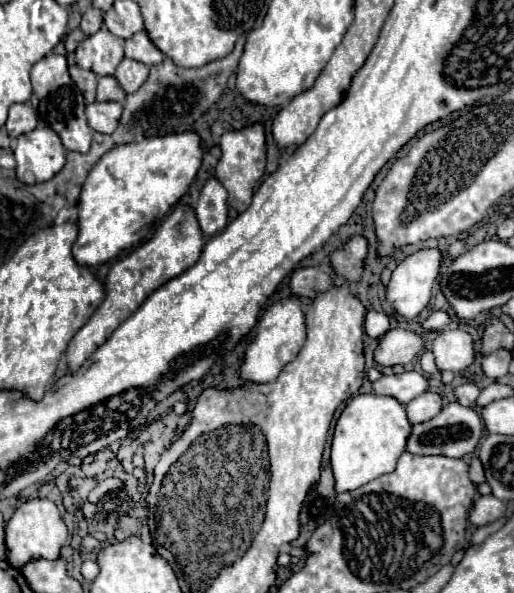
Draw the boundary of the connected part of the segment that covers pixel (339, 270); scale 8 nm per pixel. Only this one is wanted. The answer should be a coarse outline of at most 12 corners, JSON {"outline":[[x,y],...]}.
{"outline":[[353,237],[331,253],[337,277],[359,281],[367,241]]}

